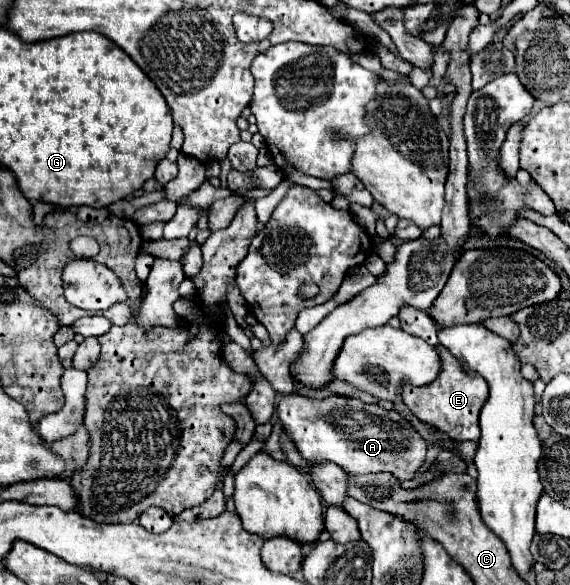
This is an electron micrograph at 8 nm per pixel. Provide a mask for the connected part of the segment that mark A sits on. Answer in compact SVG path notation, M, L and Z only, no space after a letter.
M289 394L283 396L277 414L281 408L281 422L285 426L285 432L291 436L295 446L299 448L301 456L313 462L333 462L341 466L347 474L371 474L371 472L389 472L397 480L411 480L415 472L421 468L425 462L425 452L427 452L427 442L399 416L395 410L383 410L373 404L363 404L357 398L343 398L343 396L329 396L325 400L315 400L299 394Z

